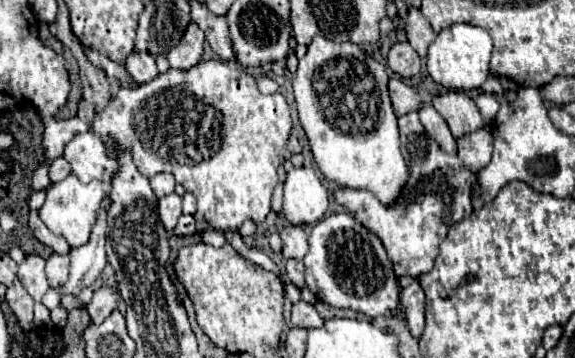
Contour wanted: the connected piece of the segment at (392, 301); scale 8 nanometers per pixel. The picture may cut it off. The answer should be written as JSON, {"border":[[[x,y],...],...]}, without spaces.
{"border":[[[339,212],[319,220],[309,234],[309,252],[303,258],[305,280],[317,300],[333,308],[351,308],[369,318],[391,316],[399,306],[399,288],[393,264],[377,234],[369,232],[351,214]]]}

